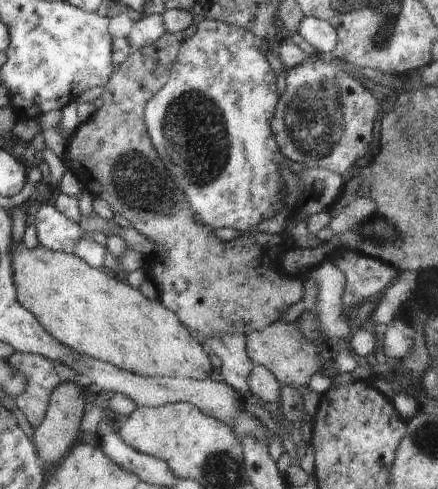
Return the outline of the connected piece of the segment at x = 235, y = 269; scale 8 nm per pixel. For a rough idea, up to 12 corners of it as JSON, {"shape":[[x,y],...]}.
{"shape":[[181,36],[116,64],[62,160],[174,252],[158,300],[200,342],[302,300],[282,234],[195,219],[143,119]]}

